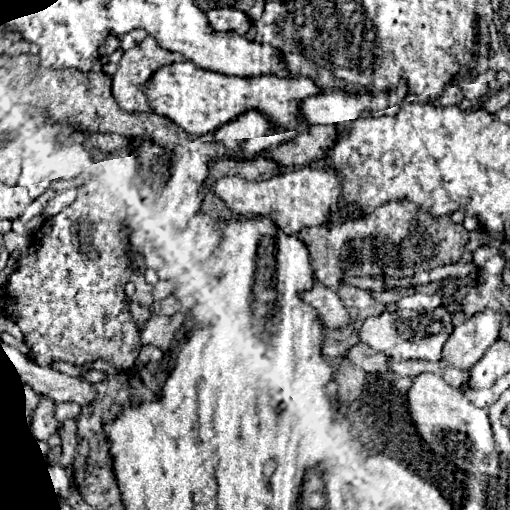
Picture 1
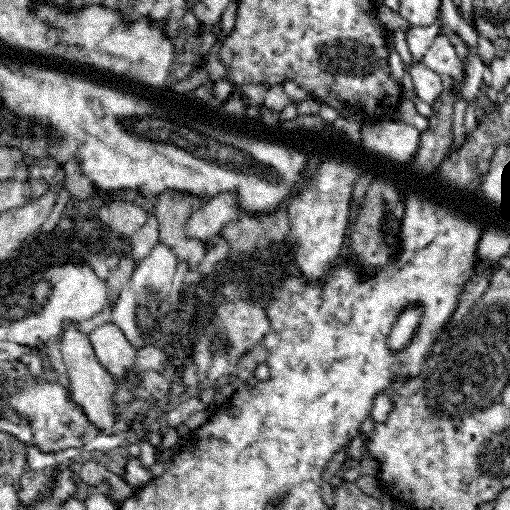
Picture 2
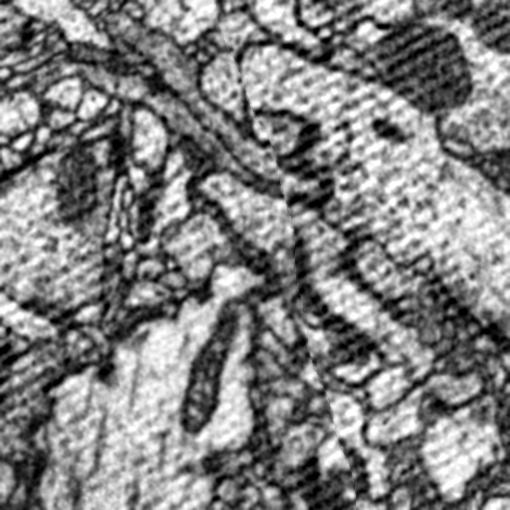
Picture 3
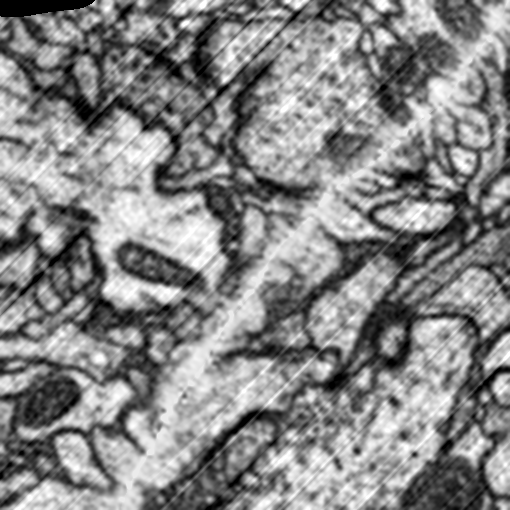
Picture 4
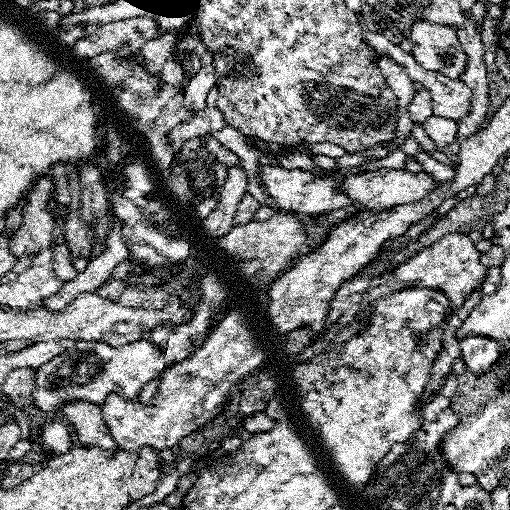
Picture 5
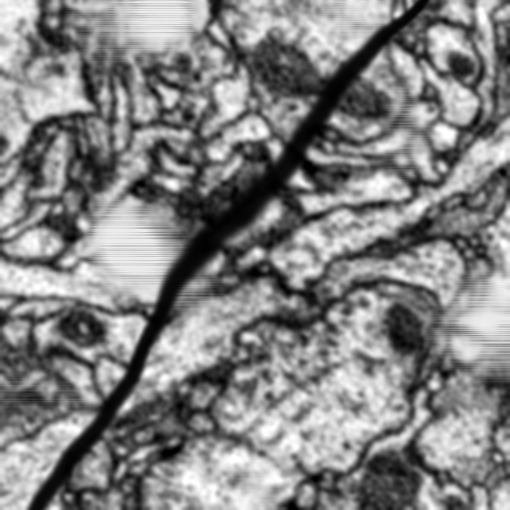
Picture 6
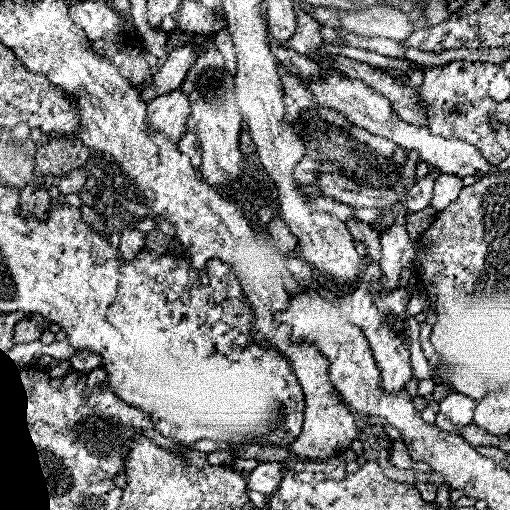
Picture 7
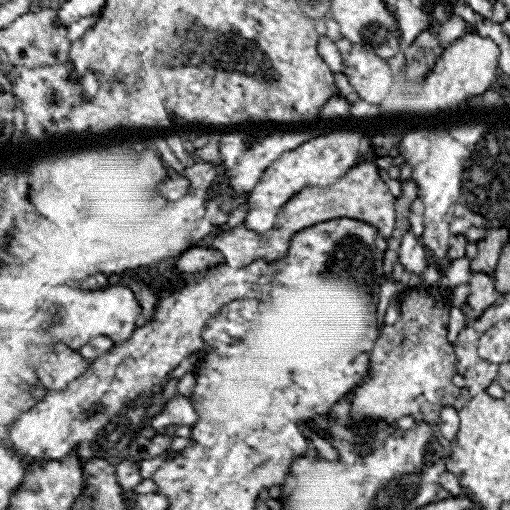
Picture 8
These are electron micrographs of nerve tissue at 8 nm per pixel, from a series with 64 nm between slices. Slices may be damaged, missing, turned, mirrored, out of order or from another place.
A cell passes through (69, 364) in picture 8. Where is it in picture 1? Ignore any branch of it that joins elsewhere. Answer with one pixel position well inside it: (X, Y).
(468, 344)

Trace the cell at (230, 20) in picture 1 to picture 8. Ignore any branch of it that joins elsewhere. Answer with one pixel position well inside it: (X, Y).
(413, 255)

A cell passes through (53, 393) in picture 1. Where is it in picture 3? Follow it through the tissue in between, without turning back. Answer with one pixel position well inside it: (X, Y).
(35, 327)

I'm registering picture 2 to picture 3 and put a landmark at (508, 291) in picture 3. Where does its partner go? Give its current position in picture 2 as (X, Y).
(233, 454)

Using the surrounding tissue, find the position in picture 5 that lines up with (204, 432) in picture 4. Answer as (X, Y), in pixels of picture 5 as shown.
(218, 376)

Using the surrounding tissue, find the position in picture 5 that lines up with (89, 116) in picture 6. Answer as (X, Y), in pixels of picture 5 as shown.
(80, 151)

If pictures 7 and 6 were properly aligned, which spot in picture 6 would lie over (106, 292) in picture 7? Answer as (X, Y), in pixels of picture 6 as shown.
(245, 454)

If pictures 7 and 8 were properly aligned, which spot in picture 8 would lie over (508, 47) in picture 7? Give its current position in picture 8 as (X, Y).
(10, 84)

